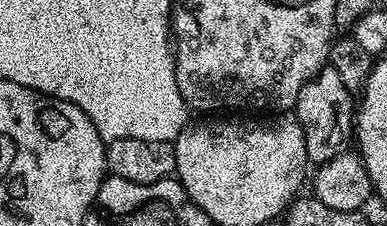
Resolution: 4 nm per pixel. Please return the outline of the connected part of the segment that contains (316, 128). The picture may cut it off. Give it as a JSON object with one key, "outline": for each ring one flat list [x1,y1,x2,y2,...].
{"outline":[[324,66,310,81,302,84,302,92,294,107,294,117,300,121,304,133,309,163,329,162,353,145,356,108,353,91,342,84,342,76,338,76,332,66]]}

